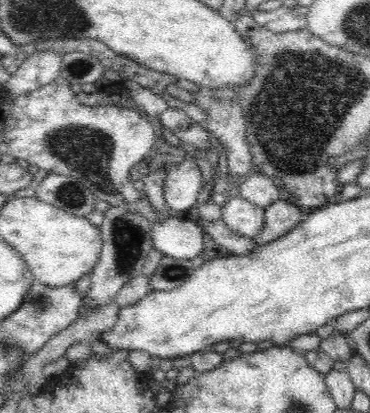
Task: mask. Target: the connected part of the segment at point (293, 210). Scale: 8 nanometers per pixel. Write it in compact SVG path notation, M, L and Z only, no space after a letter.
M285 200L274 201L265 208L264 230L254 236L252 241L260 244L270 244L280 236L288 234L294 226L302 222L302 210L297 205Z

